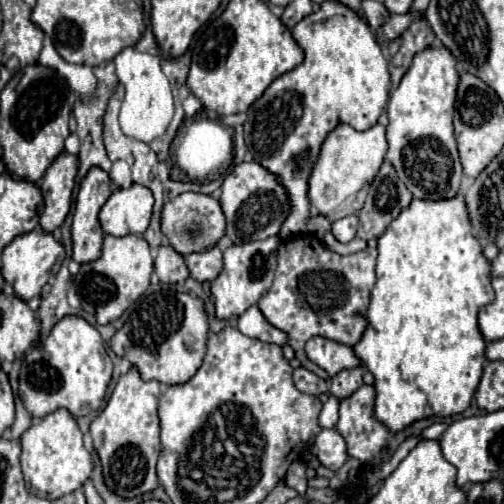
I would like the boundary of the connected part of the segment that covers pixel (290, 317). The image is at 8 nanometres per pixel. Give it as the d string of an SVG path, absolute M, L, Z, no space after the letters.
M301 234L279 244L277 248L273 286L261 296L257 306L275 328L287 334L289 346L295 350L295 358L301 362L301 366L325 380L329 376L307 358L303 346L313 336L331 338L345 346L359 342L367 324L361 314L365 314L371 288L375 286L375 262L375 248L341 256L325 248L321 240L313 238L313 234Z

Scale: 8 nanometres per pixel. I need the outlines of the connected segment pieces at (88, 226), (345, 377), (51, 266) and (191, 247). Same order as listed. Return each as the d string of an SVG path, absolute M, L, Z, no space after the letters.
M91 168L81 182L71 228L73 260L79 264L93 262L99 258L103 230L97 214L109 196L111 196L109 174L103 172L101 168Z
M355 366L355 368L343 370L331 378L331 394L341 400L341 398L353 394L361 384L363 384L363 366Z
M33 230L29 234L21 234L17 236L3 252L1 252L1 258L3 258L3 266L1 266L1 274L3 274L3 280L5 284L9 284L15 292L15 296L19 296L21 300L31 300L35 296L41 294L43 286L49 282L51 274L57 274L59 268L61 268L61 262L65 258L65 250L59 242L55 242L53 234L47 234L47 232L39 232L39 230Z
M183 192L177 198L167 200L167 204L163 206L161 228L169 244L181 256L189 256L193 252L203 252L207 248L213 248L219 242L219 238L225 234L225 218L215 198L205 194L195 194L195 192Z

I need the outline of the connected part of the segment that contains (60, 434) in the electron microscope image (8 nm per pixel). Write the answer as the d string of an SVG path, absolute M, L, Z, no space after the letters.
M59 408L41 420L35 420L29 430L21 436L21 470L25 484L29 484L39 494L49 494L51 500L61 498L83 486L89 480L93 462L91 454L83 446L83 436L75 424L75 418Z

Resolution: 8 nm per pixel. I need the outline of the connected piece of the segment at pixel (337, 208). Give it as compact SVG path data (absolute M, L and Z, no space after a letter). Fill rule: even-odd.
M339 124L323 142L321 156L309 178L309 200L319 210L319 214L337 220L363 208L363 194L367 192L371 180L377 176L385 152L387 152L387 140L385 140L385 128L381 124L365 132L357 132L347 124ZM349 200L355 202L351 202L349 210L343 210L345 206L349 206Z

